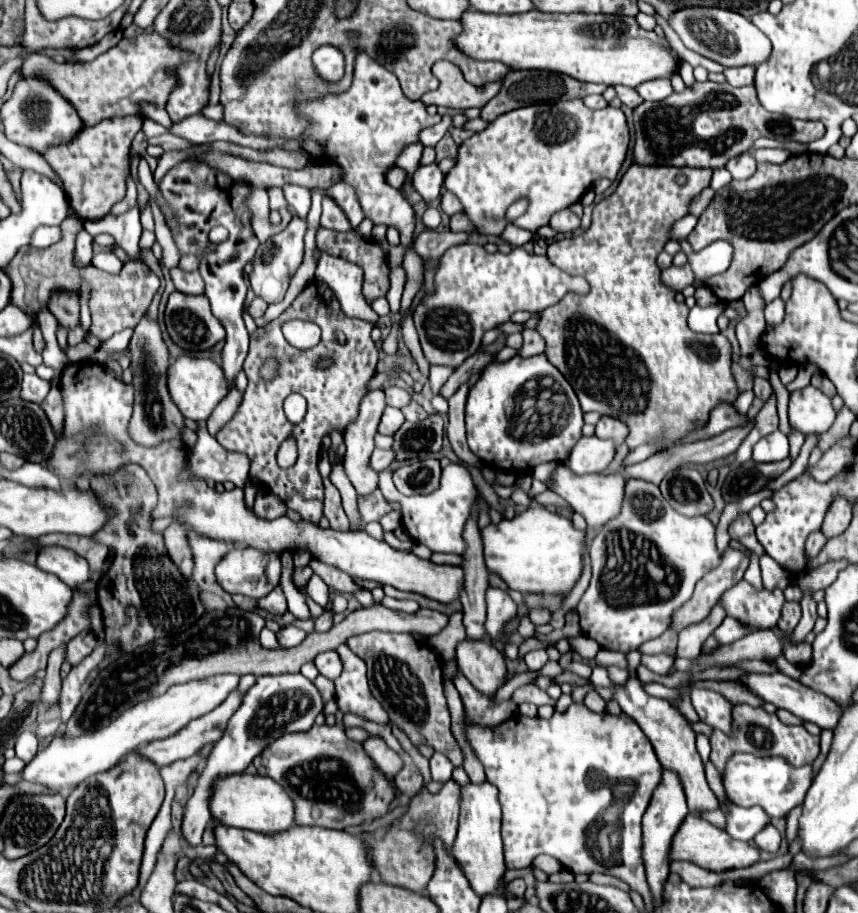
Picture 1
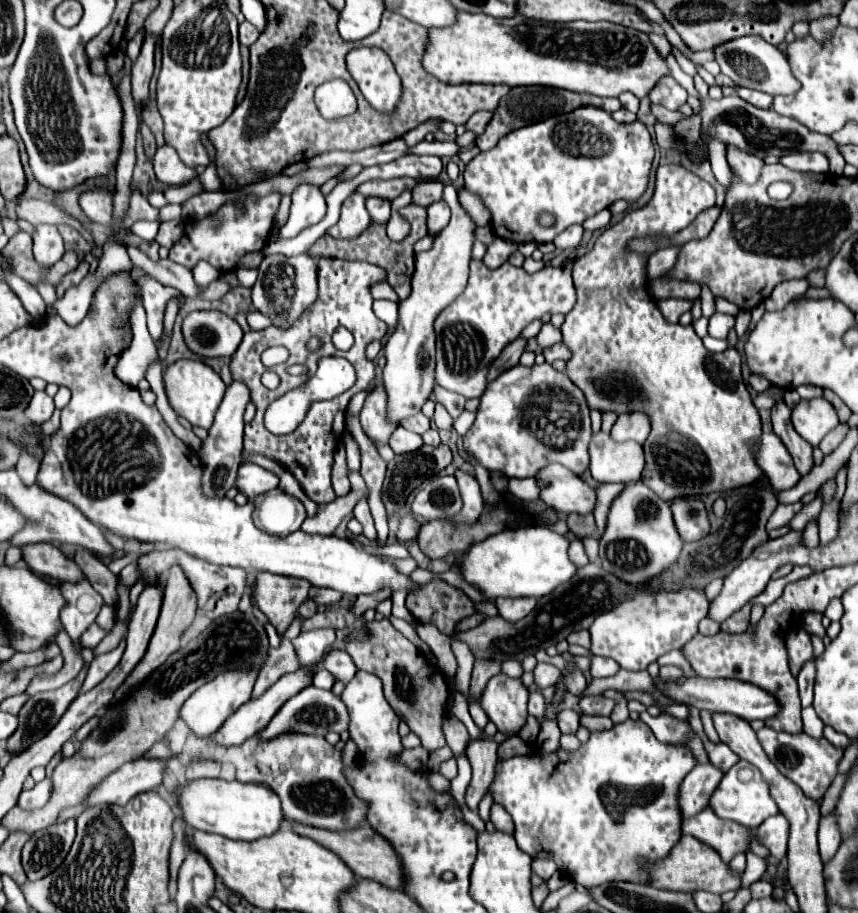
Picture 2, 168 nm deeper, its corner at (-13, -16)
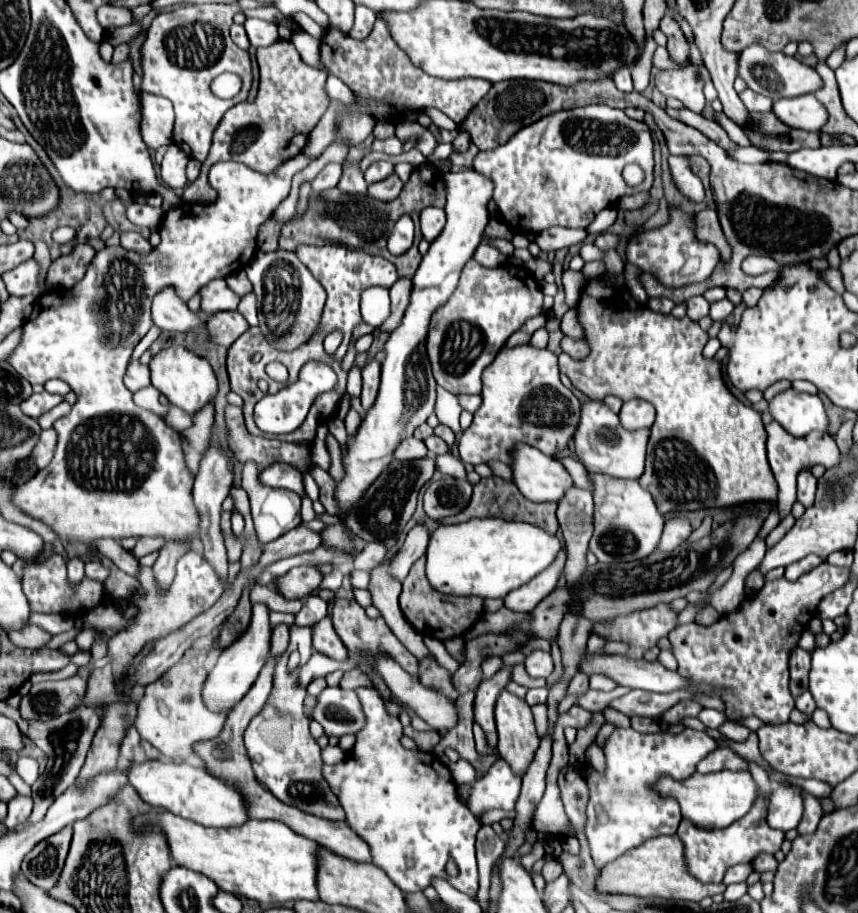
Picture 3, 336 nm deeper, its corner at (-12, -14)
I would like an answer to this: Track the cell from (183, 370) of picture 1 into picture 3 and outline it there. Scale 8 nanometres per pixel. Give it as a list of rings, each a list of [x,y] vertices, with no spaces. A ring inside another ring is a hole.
[[[170,346],[158,352],[150,362],[150,374],[152,374],[152,386],[160,390],[170,400],[170,404],[180,406],[188,414],[194,414],[196,410],[206,406],[216,396],[218,390],[214,370],[208,364],[208,360],[196,356],[184,346]]]

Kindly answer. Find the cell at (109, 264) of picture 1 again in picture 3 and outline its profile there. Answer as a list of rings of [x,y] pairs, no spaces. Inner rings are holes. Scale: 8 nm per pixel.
[[[138,360],[130,362],[128,370],[126,370],[126,376],[124,376],[124,384],[132,392],[136,392],[140,388],[146,388],[150,384],[150,370],[148,370],[148,366],[142,366]]]

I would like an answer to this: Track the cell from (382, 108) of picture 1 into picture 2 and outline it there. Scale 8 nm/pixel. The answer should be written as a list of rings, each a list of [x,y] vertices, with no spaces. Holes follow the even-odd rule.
[[[353,48],[346,56],[347,69],[367,102],[383,116],[393,116],[401,102],[401,78],[381,48]]]

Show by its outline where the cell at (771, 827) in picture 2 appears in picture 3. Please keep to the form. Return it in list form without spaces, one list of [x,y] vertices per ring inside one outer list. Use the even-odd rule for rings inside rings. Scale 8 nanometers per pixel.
[[[780,786],[772,792],[770,796],[770,806],[768,806],[768,824],[772,828],[778,828],[778,830],[792,830],[800,824],[800,818],[802,818],[802,812],[804,812],[804,800],[800,798],[802,796],[802,788],[798,786]]]

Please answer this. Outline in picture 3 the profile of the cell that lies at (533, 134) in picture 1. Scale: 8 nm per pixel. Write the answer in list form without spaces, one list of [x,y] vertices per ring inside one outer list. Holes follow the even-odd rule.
[[[604,104],[582,106],[574,110],[562,110],[550,116],[540,118],[538,122],[522,128],[514,134],[504,146],[498,146],[492,152],[478,152],[474,160],[474,168],[480,174],[486,174],[494,182],[494,202],[500,208],[502,220],[514,228],[516,232],[542,232],[552,226],[566,228],[588,228],[594,216],[614,206],[622,196],[630,196],[636,192],[648,192],[654,182],[654,140],[646,122],[632,120],[624,114],[624,110],[616,110]],[[626,164],[638,164],[646,180],[630,188],[622,180],[622,168]]]

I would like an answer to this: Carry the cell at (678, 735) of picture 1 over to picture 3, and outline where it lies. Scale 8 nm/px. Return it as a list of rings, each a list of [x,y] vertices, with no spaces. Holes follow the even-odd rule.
[[[758,794],[754,806],[750,808],[750,818],[740,818],[738,822],[732,822],[728,828],[704,830],[688,820],[682,820],[676,834],[684,844],[684,860],[688,874],[704,884],[722,882],[728,868],[736,864],[750,864],[758,854],[776,854],[784,842],[786,832],[768,826],[766,810],[768,810],[768,802],[762,794]]]

